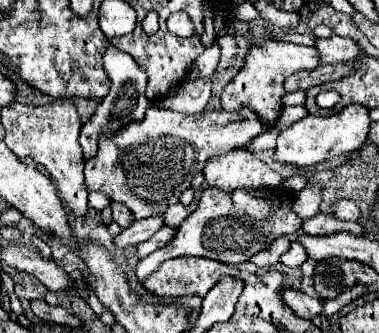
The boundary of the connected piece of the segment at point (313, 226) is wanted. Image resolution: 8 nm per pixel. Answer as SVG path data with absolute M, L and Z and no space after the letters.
M319 213L319 215L311 217L311 219L305 219L301 231L307 233L307 235L331 235L335 231L349 231L353 235L361 235L363 233L361 225L341 221L341 219L333 217L333 215L325 215L325 213Z

